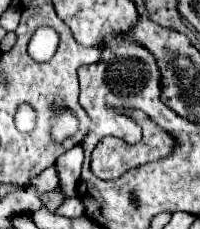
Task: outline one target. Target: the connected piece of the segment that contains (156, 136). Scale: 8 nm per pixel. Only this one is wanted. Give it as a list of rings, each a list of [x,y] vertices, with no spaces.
[[[138,109],[124,111],[124,113],[130,115],[132,119],[136,119],[142,125],[142,129],[144,129],[142,139],[140,139],[140,143],[129,145],[123,140],[112,136],[103,138],[96,145],[96,149],[92,151],[92,173],[96,177],[100,177],[100,179],[116,179],[116,177],[124,175],[128,169],[144,165],[144,163],[152,163],[152,161],[158,161],[158,159],[164,159],[166,155],[170,155],[176,149],[176,139],[170,133],[166,133],[162,127],[152,123],[146,113],[142,113]]]

